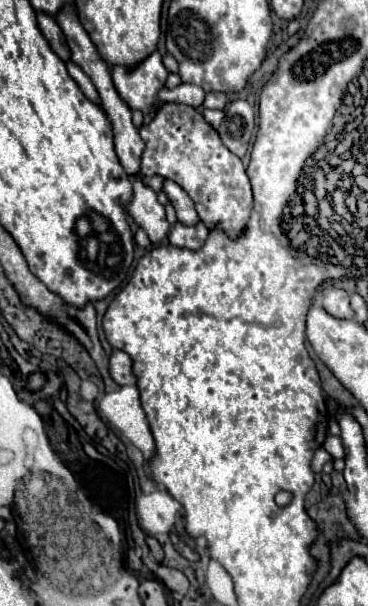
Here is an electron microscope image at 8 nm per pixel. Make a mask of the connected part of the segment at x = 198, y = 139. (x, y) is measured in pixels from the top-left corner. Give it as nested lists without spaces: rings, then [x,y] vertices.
[[[163,104],[151,124],[139,132],[145,142],[141,174],[173,180],[191,196],[209,230],[217,228],[231,240],[239,238],[253,208],[251,186],[241,160],[223,146],[217,130],[205,122],[203,114],[187,104]]]

